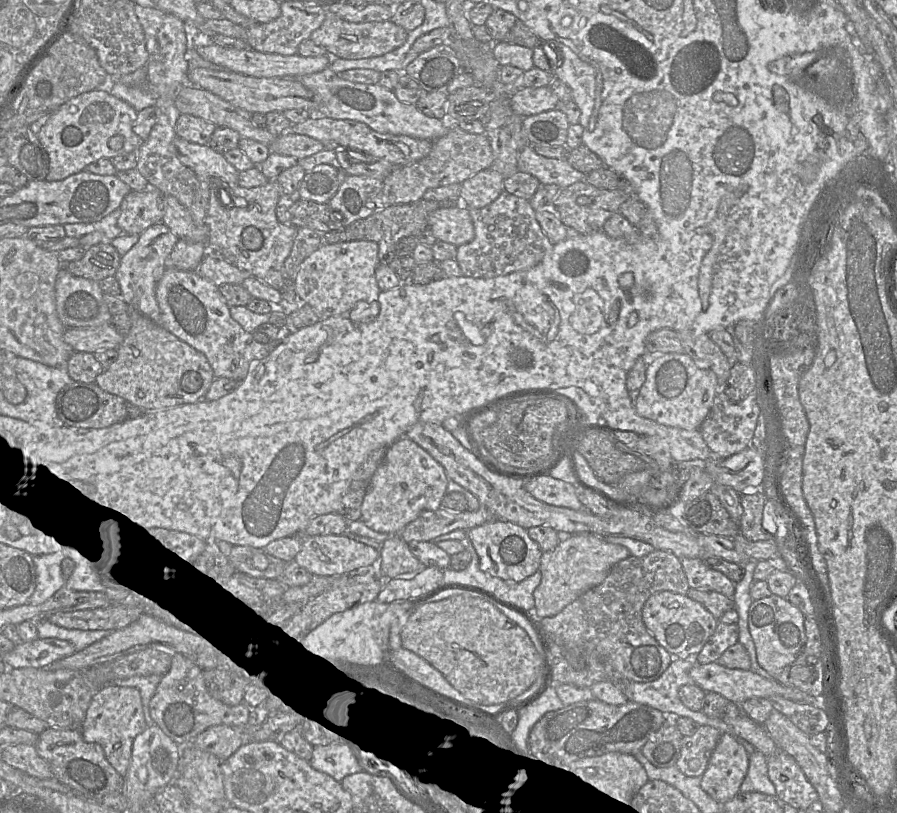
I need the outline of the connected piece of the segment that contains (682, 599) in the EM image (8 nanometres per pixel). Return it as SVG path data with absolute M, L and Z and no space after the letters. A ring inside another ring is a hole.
M661 591L651 595L642 610L643 622L656 639L673 657L696 661L698 653L716 629L719 622L702 604L687 595Z

